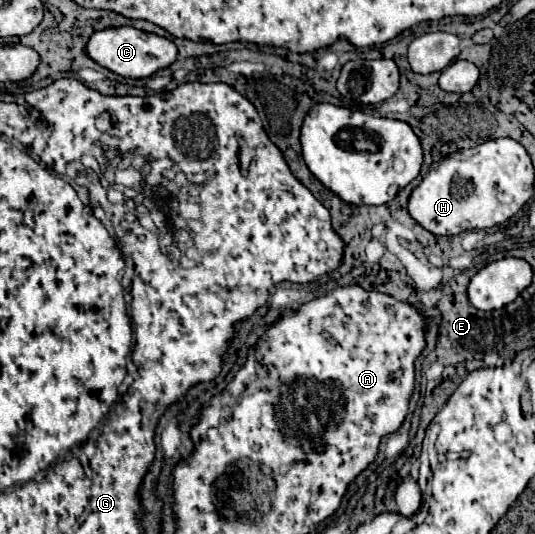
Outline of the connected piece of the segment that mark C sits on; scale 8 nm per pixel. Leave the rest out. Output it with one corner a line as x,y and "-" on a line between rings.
121,26
121,28
107,28
101,32
95,32
89,42
87,42
87,54
91,60
101,64
103,68
125,76
125,78
147,78
169,64
177,58
177,46
157,34
147,34
131,26

